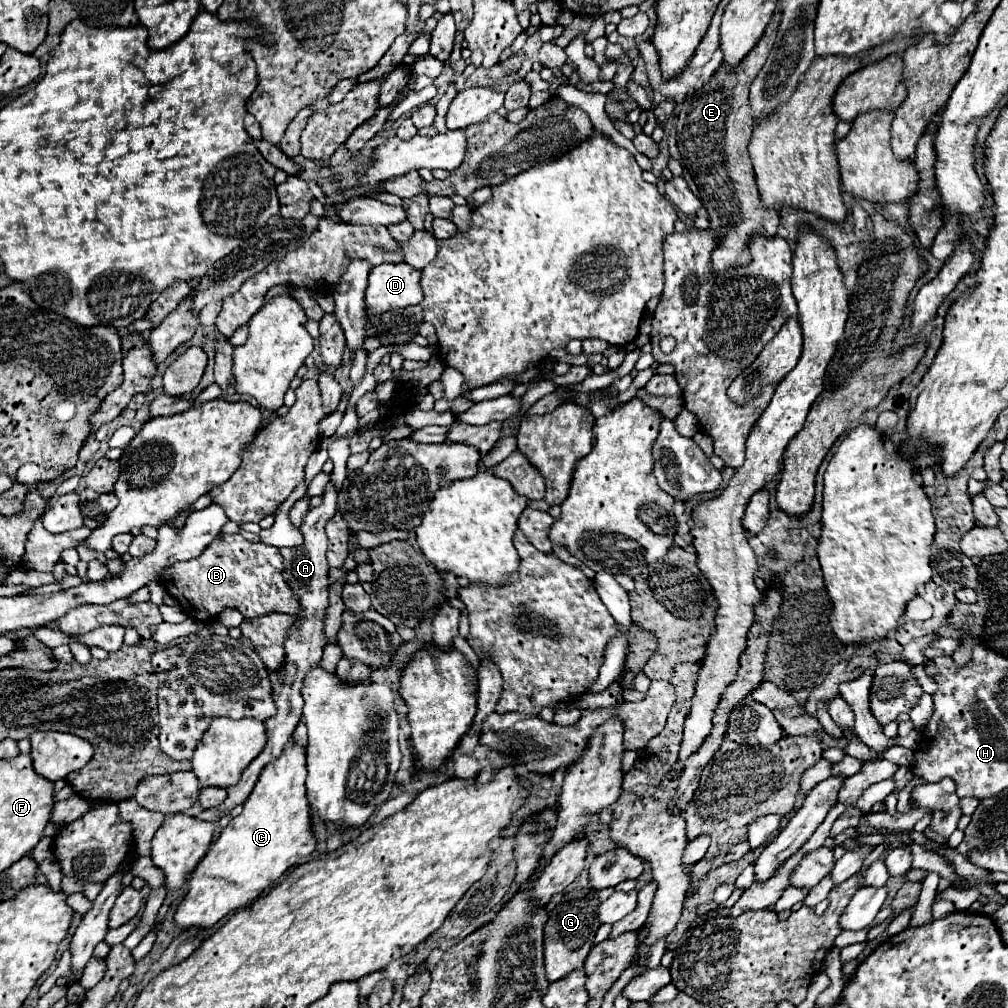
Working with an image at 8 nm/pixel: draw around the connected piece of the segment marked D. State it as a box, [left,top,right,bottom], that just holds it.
[365,262,423,312]

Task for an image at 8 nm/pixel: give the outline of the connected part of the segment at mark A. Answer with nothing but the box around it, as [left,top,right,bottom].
[195,484,337,822]

